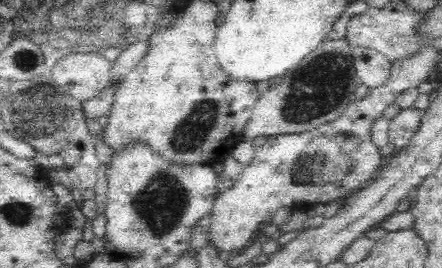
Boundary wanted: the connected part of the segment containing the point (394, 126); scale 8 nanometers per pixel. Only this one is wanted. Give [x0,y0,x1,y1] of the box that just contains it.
[388,108,425,150]

